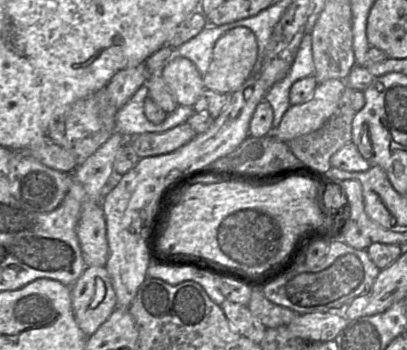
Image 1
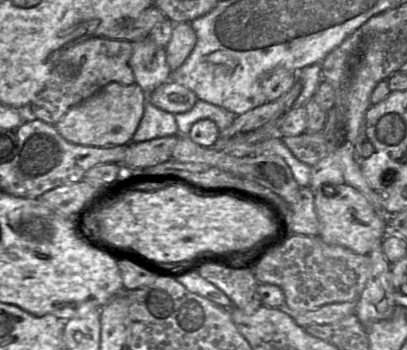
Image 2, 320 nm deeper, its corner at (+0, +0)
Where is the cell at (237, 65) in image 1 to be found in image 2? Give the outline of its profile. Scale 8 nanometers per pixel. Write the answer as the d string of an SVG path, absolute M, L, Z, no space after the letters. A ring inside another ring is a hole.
M171 80L147 93L147 98L157 108L172 114L191 110L198 99L192 90Z

